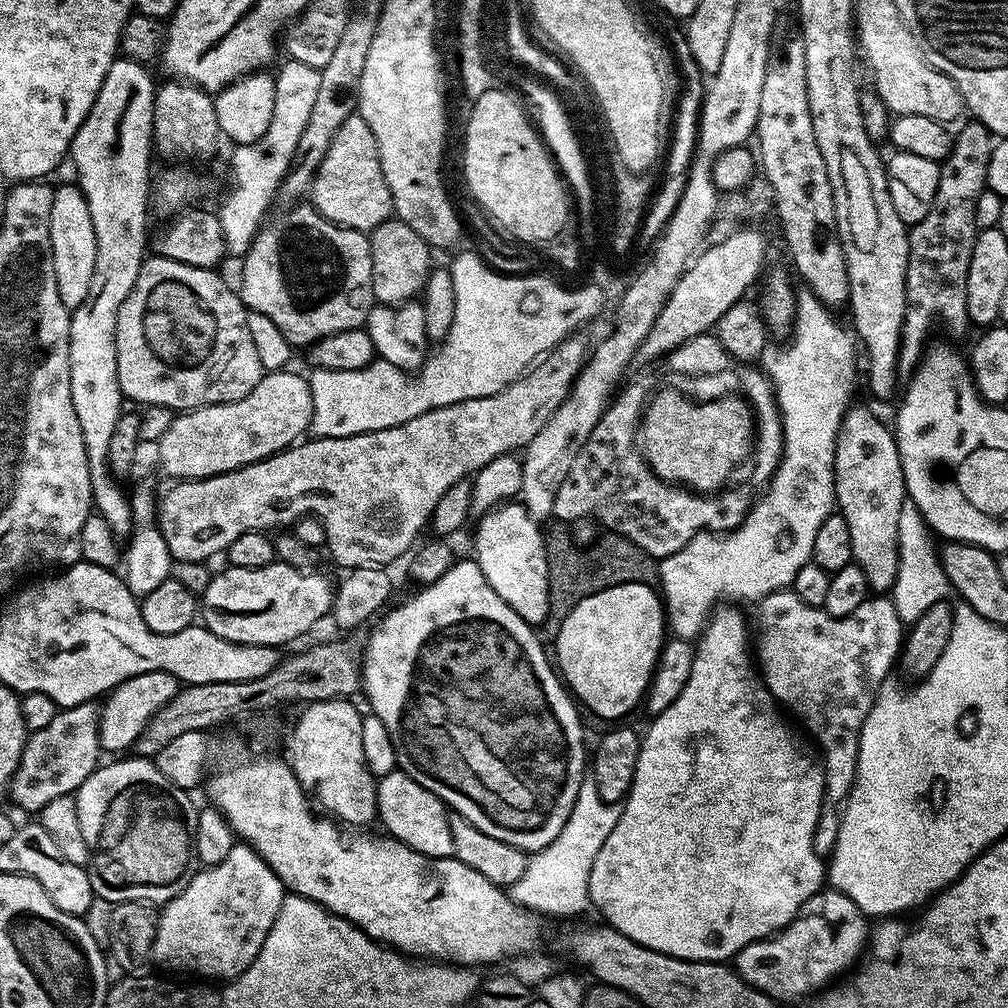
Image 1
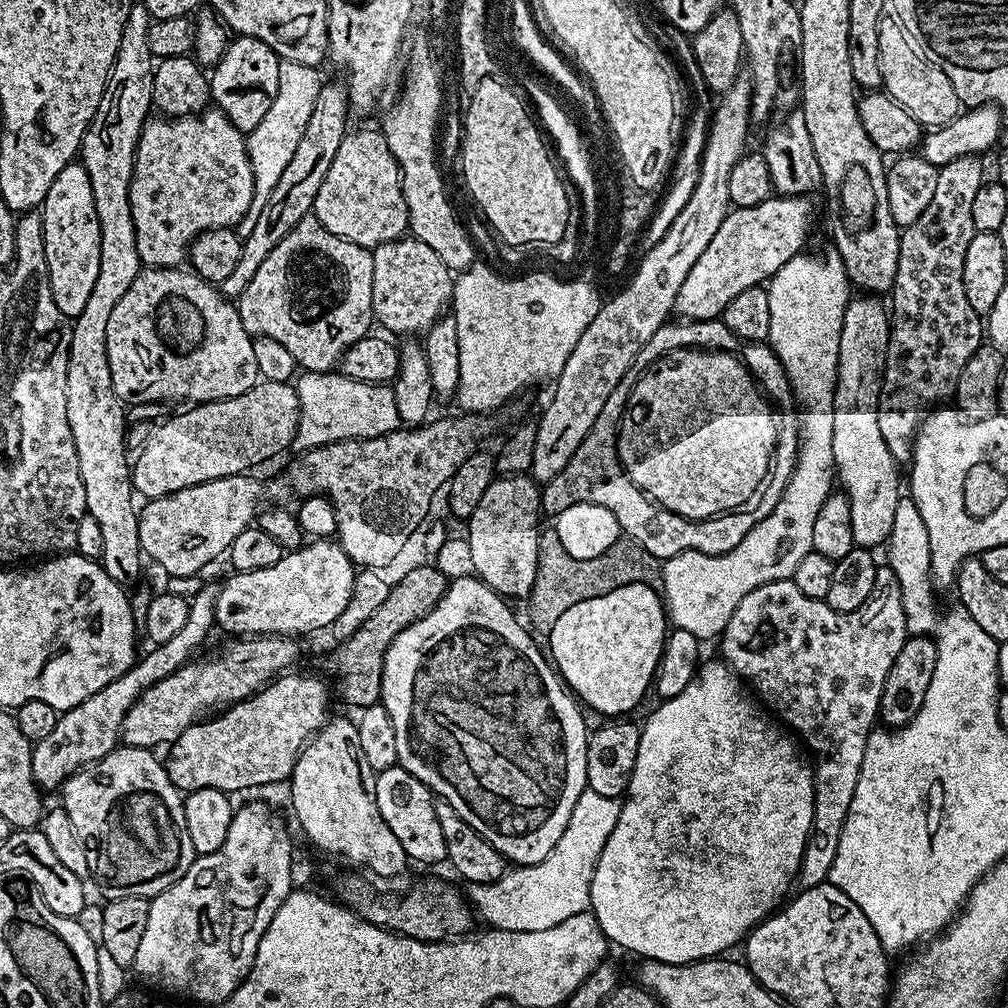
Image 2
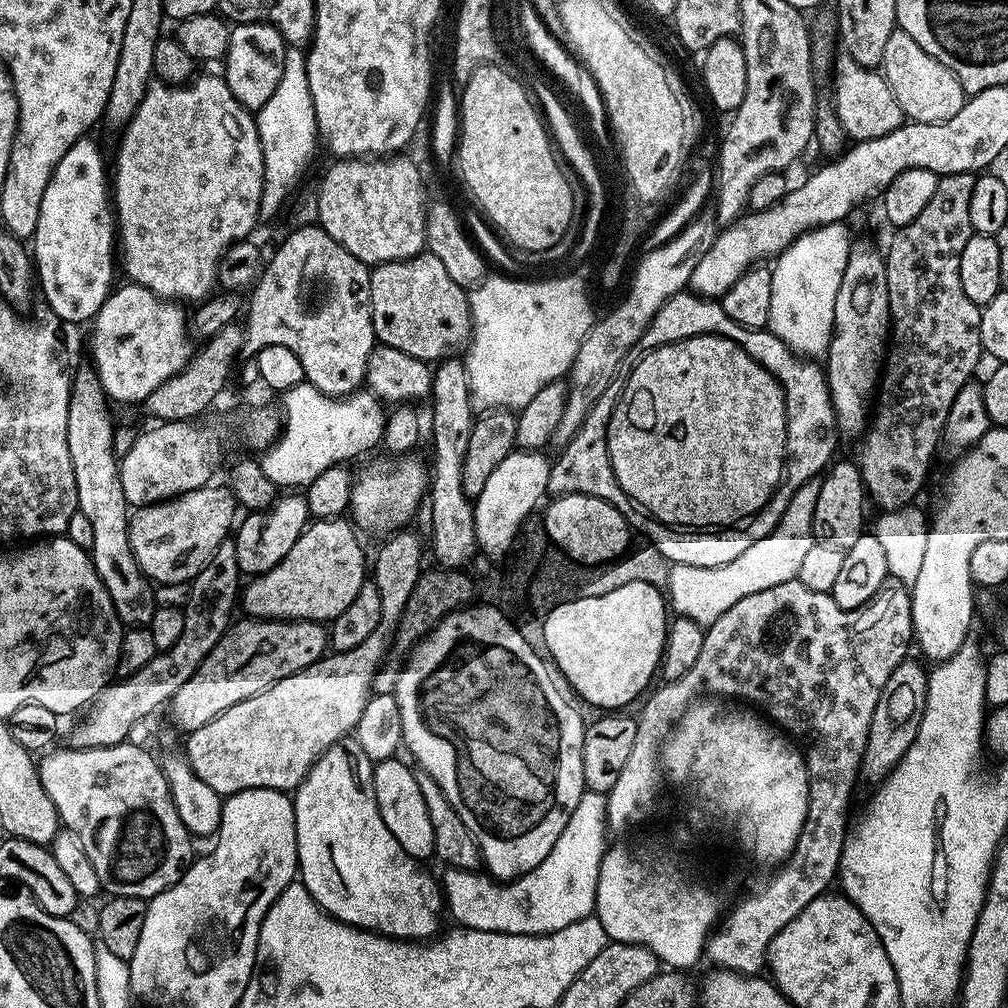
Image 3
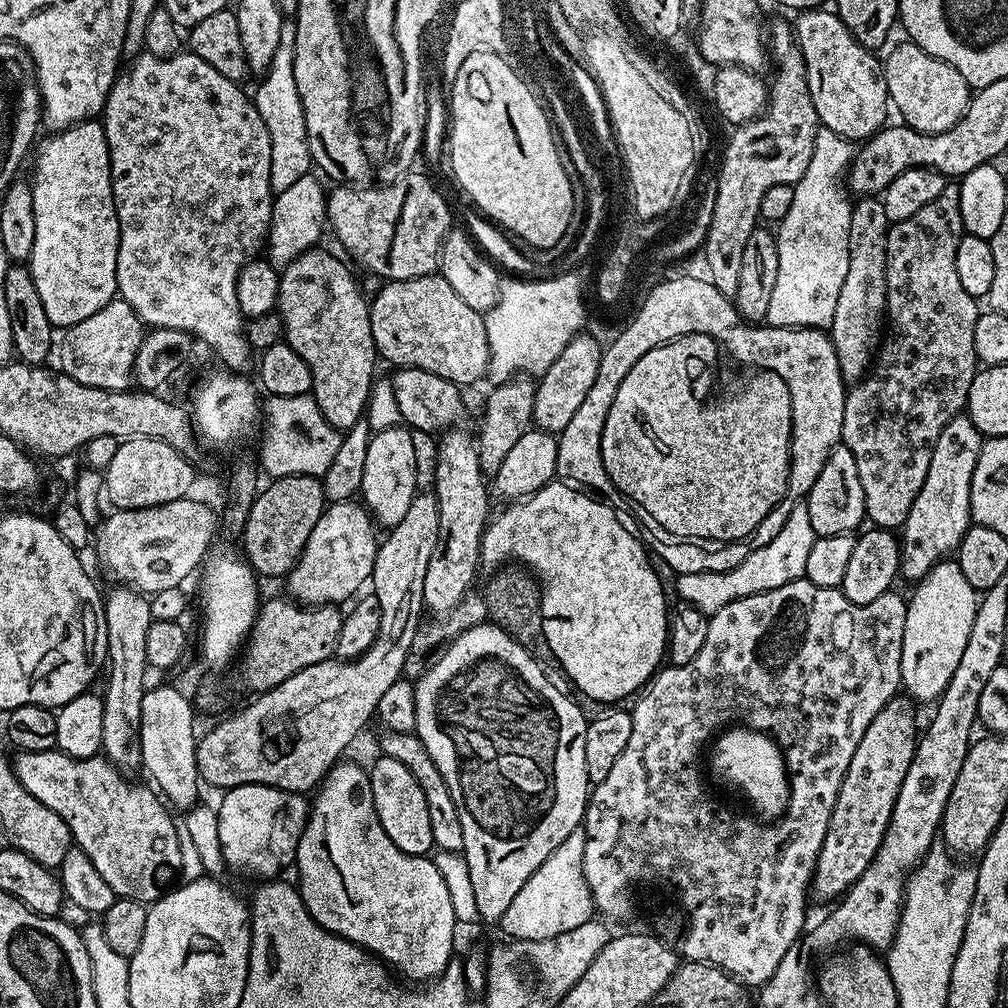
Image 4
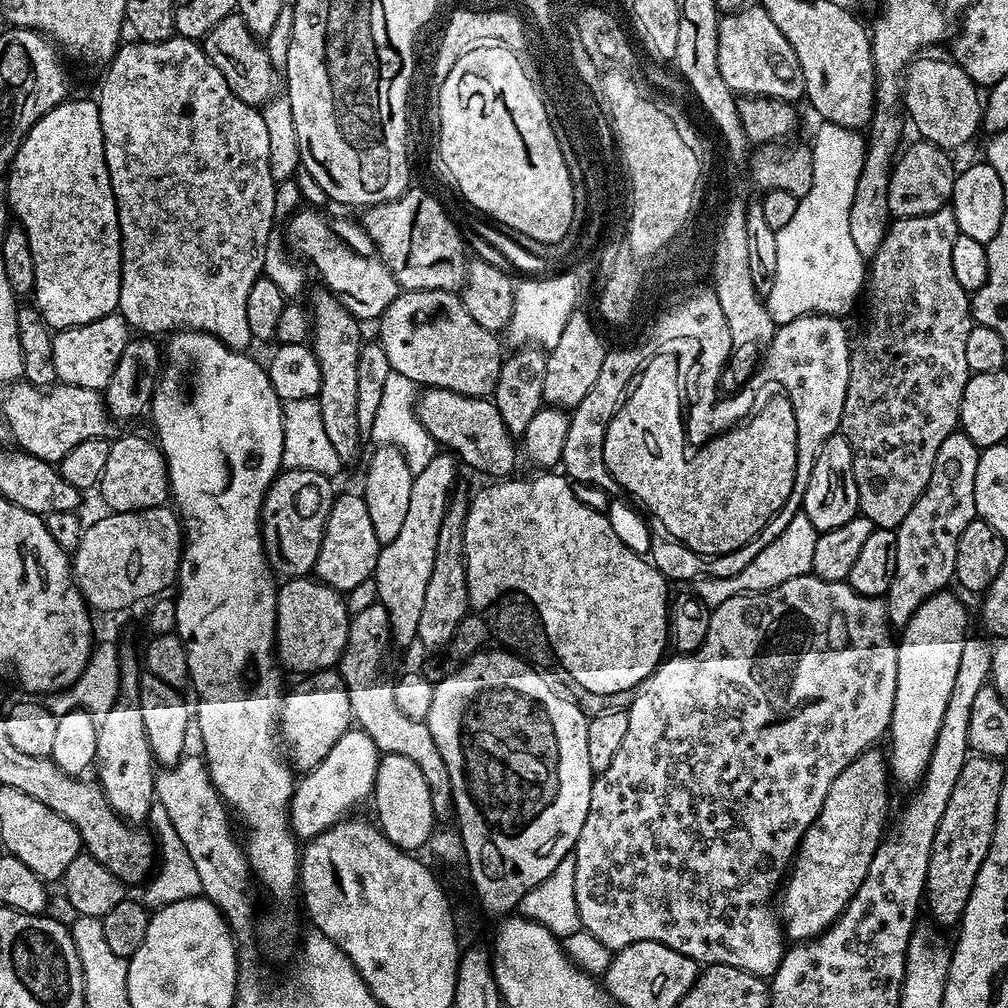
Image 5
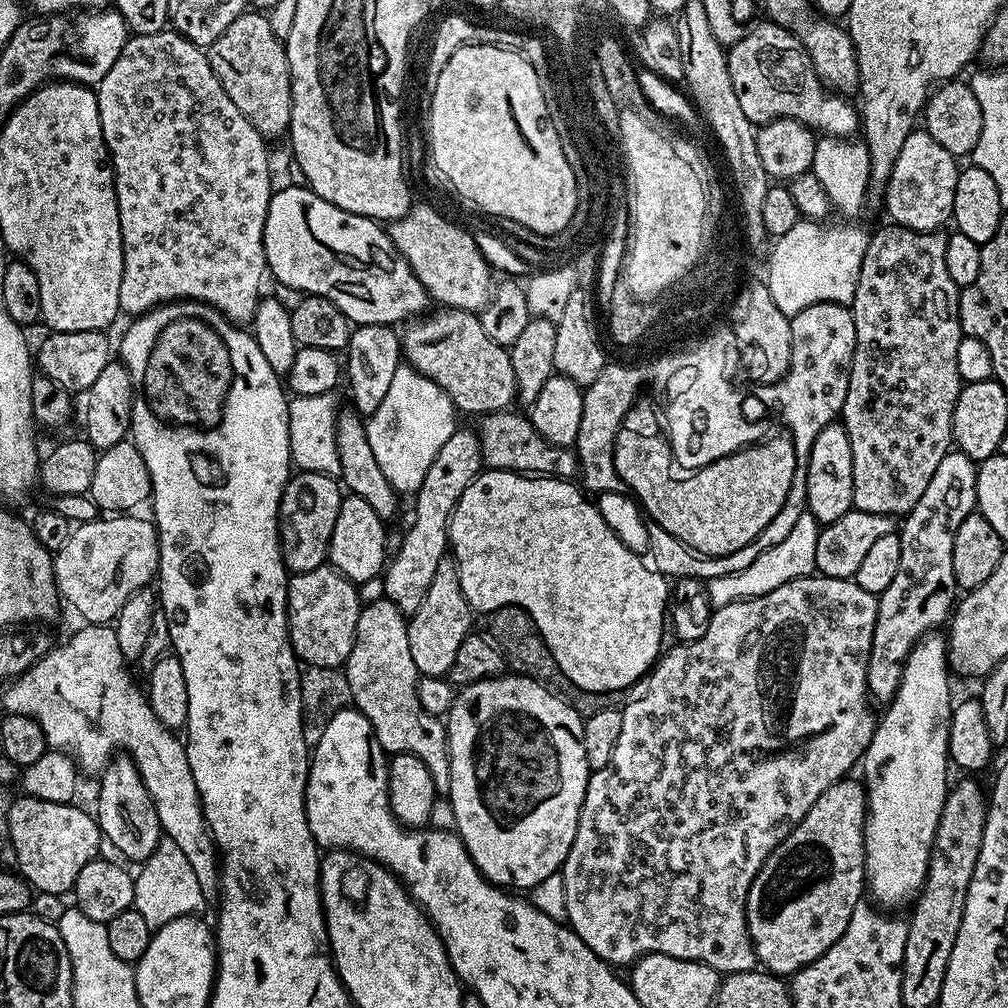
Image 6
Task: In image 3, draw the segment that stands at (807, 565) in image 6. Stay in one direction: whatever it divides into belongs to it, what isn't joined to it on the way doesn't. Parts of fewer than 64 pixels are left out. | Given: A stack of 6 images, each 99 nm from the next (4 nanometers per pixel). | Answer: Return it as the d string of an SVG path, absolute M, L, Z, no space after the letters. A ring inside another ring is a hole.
M819 479L802 485L794 498L790 498L790 506L786 506L782 522L778 522L778 526L774 526L774 530L766 534L766 538L758 538L754 546L749 546L742 554L738 554L734 562L726 562L726 566L717 568L671 565L666 589L671 611L676 616L685 616L707 626L718 622L718 618L722 618L722 614L726 614L726 610L730 610L734 602L742 602L742 598L750 598L750 594L758 594L758 590L770 590L770 586L795 580L804 555L814 543L812 523L819 489Z

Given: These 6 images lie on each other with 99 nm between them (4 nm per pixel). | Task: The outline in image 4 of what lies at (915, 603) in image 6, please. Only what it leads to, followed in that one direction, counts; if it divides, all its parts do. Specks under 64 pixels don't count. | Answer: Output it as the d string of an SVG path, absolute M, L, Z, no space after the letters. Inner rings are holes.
M966 414L950 418L946 426L942 426L942 434L938 434L938 442L934 442L934 450L930 454L930 470L926 470L926 482L922 482L922 490L918 490L918 498L914 498L914 506L910 506L910 514L902 529L902 559L899 575L911 582L919 582L933 566L941 560L951 557L959 548L966 530L973 523L970 510L970 486L974 478L974 466L978 462L978 454L982 450L985 437L974 426L974 422Z

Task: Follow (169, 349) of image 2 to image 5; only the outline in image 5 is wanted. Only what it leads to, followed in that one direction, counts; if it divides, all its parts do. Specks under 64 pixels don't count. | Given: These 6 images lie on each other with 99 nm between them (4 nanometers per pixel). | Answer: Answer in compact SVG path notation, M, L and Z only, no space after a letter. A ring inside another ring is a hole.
M119 314L103 316L82 326L59 329L52 337L52 361L57 381L102 390L110 382L110 374L114 374L114 366L118 366L118 358L122 358L122 350L129 339L129 326Z

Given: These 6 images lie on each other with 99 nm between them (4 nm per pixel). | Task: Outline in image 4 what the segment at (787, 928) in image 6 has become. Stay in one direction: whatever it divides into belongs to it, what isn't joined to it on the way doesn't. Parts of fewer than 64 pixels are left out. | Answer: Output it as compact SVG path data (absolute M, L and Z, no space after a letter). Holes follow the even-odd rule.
M897 694L878 710L874 722L866 726L850 766L846 766L846 778L838 790L838 802L834 802L834 814L830 814L830 826L818 854L816 869L812 871L811 895L820 900L832 900L844 895L849 886L864 873L874 858L890 822L898 790L902 790L902 778L910 770L914 758L918 727L916 708L911 696Z

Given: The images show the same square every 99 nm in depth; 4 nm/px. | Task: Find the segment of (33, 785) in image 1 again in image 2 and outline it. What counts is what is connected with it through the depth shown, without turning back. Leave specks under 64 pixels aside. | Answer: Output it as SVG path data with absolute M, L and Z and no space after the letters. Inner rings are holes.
M201 583L196 596L188 600L186 626L170 638L170 642L162 642L139 657L132 669L122 674L110 686L103 687L98 694L91 695L85 702L61 713L53 730L38 741L32 748L31 773L34 774L37 787L43 791L59 789L76 771L87 767L115 749L121 741L121 724L125 720L133 702L138 700L154 682L162 682L162 678L170 678L183 664L189 663L197 655L196 651L204 644L204 639L217 627L216 603L221 585L219 583Z

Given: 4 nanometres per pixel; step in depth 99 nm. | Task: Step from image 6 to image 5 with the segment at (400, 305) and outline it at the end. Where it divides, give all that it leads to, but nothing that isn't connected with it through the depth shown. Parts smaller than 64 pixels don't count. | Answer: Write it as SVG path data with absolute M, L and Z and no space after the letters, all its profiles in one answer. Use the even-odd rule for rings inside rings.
M306 206L293 212L287 223L286 240L291 251L297 257L305 256L316 267L328 291L334 293L357 320L375 321L386 310L386 306L394 302L398 291L396 279L376 252L376 244L366 234L363 223L331 220Z

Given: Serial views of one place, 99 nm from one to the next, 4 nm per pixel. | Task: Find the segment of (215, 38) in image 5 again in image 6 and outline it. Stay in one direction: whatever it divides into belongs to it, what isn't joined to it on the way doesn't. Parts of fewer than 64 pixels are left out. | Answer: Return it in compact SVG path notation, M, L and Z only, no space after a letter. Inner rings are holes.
M246 10L218 38L213 44L207 45L206 55L218 82L222 82L222 90L230 94L230 102L250 118L254 130L266 138L280 136L289 131L292 126L292 79L290 78L290 66L288 55L284 49L285 41L274 30L270 30L270 22L267 15L260 10Z

